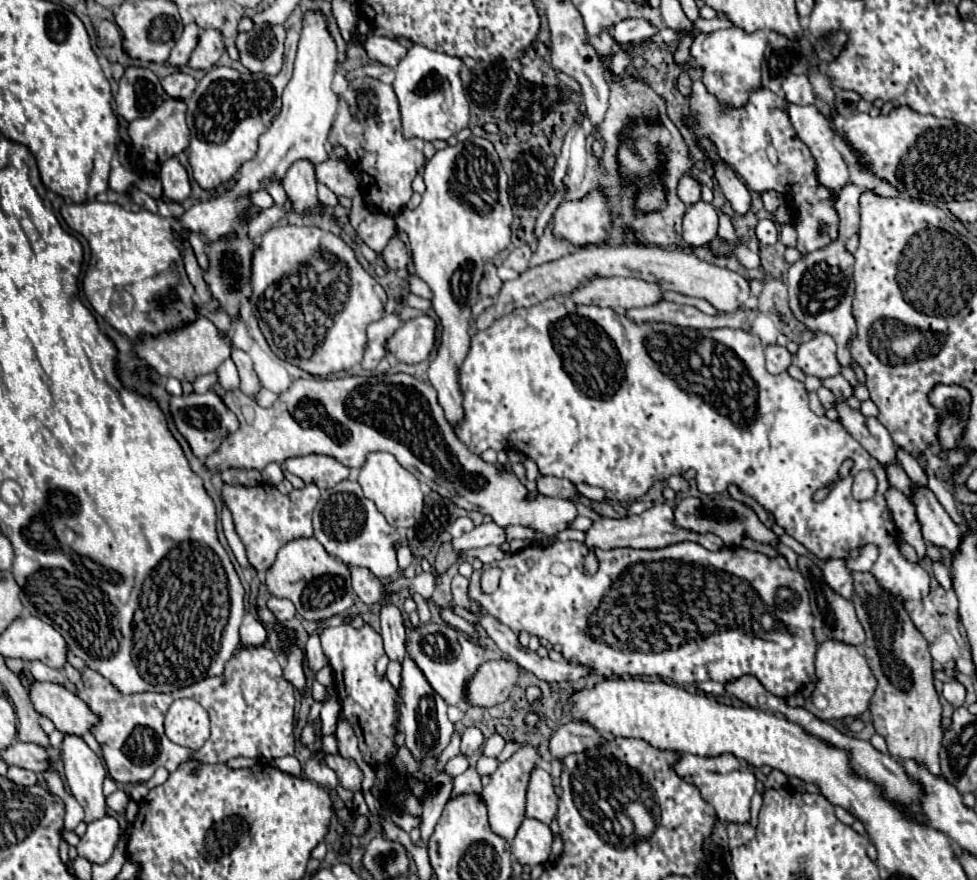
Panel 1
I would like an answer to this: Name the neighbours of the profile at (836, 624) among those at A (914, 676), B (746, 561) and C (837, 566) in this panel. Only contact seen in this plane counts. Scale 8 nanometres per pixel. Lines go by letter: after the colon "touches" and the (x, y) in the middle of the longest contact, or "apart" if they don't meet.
A: touches (859, 622)
B: touches (808, 594)
C: touches (830, 586)

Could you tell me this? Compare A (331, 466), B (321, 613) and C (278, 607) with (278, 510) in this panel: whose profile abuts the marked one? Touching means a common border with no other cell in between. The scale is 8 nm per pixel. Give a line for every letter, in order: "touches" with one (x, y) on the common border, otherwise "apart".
A: touches (314, 485)
B: touches (281, 547)
C: apart

